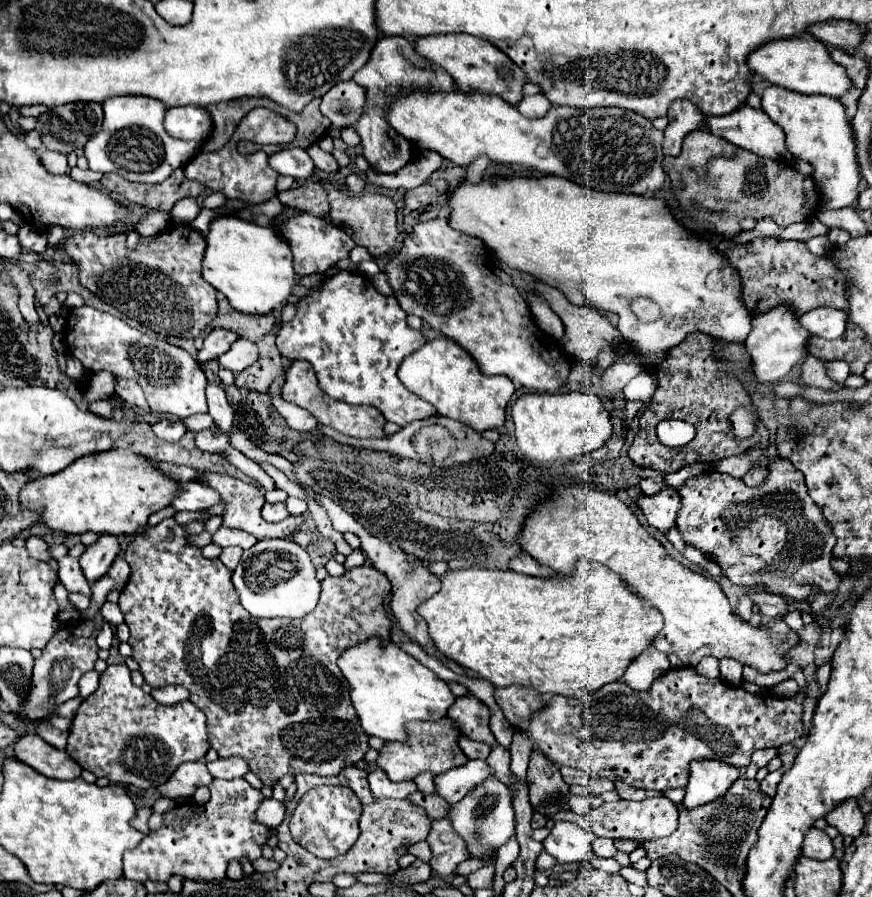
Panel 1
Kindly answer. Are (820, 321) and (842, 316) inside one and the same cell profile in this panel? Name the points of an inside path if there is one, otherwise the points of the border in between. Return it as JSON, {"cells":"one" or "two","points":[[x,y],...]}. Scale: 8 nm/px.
{"cells":"one","points":[[831,321]]}

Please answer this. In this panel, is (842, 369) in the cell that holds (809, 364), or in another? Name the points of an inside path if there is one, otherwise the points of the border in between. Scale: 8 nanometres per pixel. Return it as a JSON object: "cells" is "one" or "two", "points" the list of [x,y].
{"cells":"two","points":[[824,363],[825,370],[828,372],[828,377],[830,377],[830,379],[833,379],[835,383],[844,384]]}

